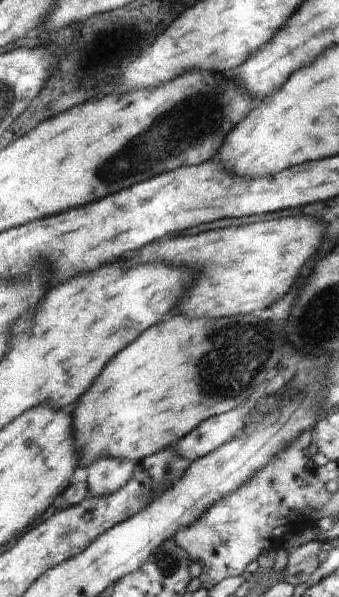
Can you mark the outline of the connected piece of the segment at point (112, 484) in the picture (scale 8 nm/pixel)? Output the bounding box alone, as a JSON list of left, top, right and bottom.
[86,457,135,497]

